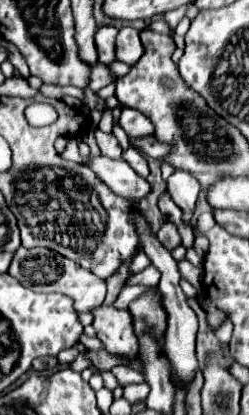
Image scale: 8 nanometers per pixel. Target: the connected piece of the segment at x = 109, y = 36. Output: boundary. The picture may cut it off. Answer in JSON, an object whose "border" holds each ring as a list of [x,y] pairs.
{"border":[[[102,26],[96,32],[96,48],[98,48],[98,62],[102,64],[112,64],[116,62],[114,56],[114,42],[116,42],[118,30],[112,26]]]}

